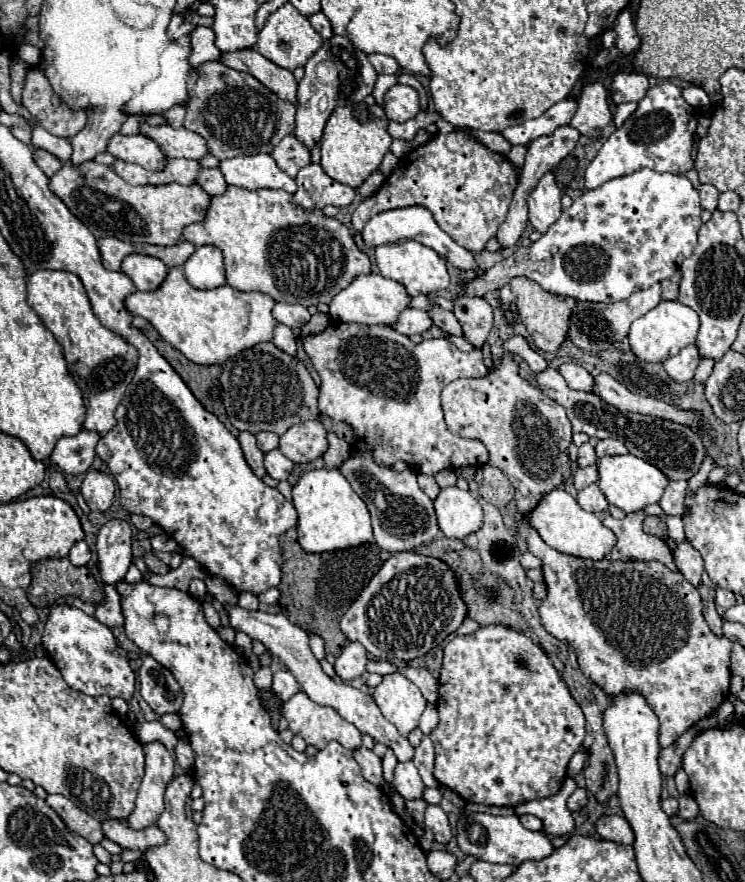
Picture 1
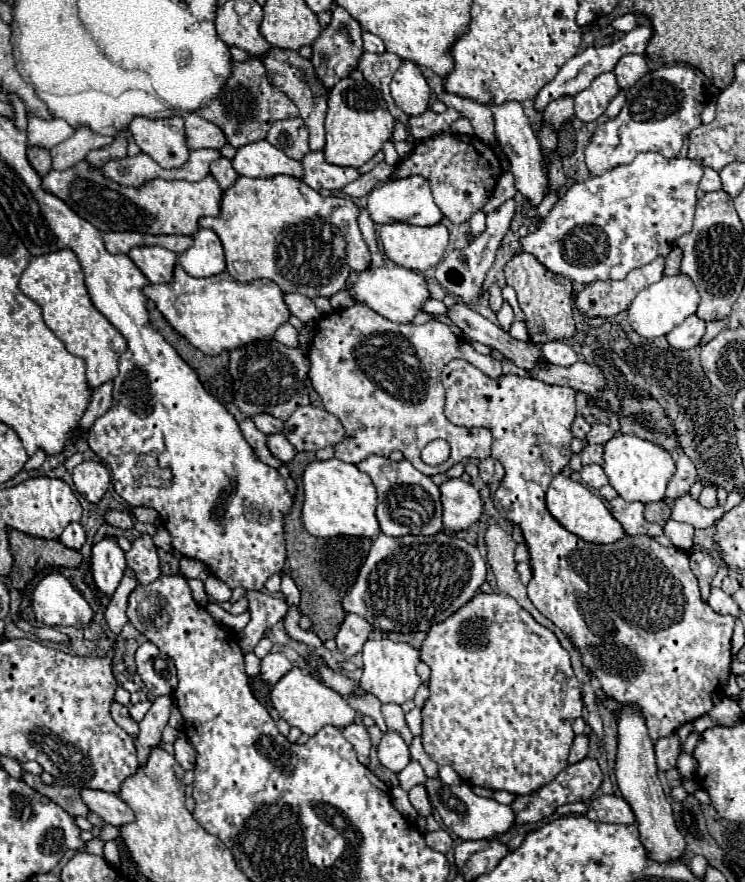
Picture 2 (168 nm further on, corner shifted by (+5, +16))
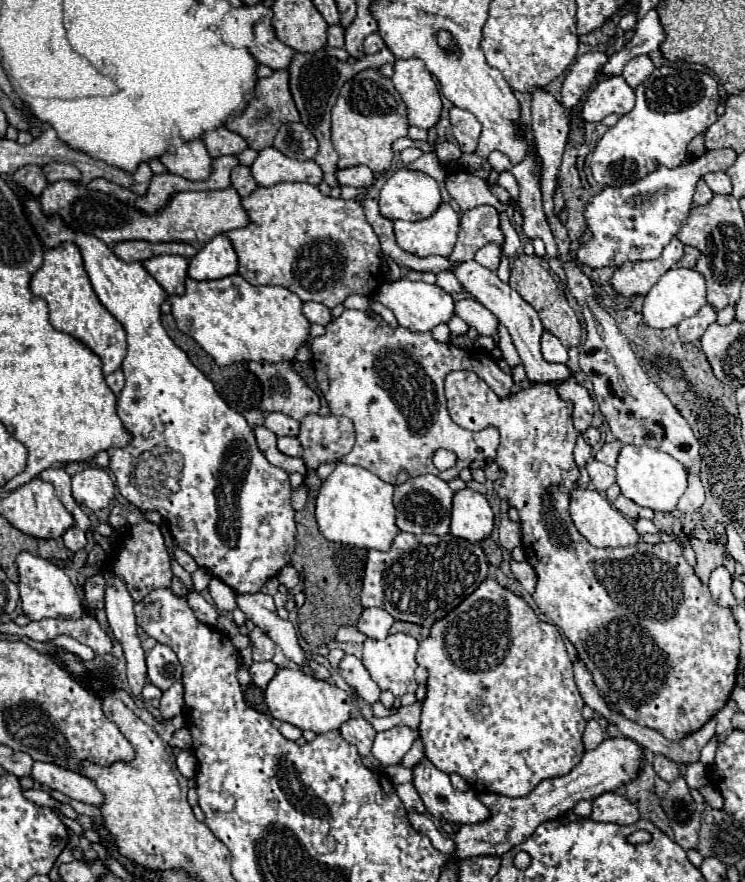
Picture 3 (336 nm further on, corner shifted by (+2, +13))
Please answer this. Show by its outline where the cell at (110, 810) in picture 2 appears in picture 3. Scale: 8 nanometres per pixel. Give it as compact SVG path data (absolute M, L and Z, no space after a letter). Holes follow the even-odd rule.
M36 761L30 777L34 781L38 781L40 785L56 789L56 791L60 791L72 799L78 799L82 803L90 803L90 805L98 807L104 801L104 795L96 789L96 785L90 779L82 777L76 771L68 771L60 765L54 765L54 763Z

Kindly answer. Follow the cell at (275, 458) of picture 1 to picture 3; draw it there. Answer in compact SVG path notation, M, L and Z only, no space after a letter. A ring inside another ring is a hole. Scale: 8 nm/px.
M278 437L278 449L290 457L302 457L302 447L298 437Z

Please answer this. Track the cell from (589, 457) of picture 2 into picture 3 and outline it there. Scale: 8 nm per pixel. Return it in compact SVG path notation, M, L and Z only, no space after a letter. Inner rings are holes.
M620 441L604 443L602 449L596 453L596 459L602 461L602 463L606 463L606 465L610 465L610 467L614 467L614 465L616 465L616 459L618 459L618 453L620 453L620 449L622 449L622 445L624 445L624 443L620 443Z

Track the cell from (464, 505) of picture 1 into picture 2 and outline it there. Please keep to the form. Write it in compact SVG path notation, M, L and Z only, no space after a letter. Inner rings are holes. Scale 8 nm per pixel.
M449 478L439 486L443 504L443 528L449 532L467 530L483 514L479 490L461 478Z

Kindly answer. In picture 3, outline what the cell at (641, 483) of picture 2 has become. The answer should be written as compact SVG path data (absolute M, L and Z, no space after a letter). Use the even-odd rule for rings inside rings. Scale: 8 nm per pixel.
M624 445L616 463L616 481L628 499L642 507L650 507L654 511L674 511L680 495L684 495L688 487L688 473L674 457L664 451L656 451L652 447L634 447Z

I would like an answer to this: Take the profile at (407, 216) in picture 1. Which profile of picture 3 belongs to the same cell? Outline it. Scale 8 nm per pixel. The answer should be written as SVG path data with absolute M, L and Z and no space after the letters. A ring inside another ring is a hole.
M400 167L388 177L380 191L380 213L392 221L420 221L430 217L440 201L436 179L422 171Z

